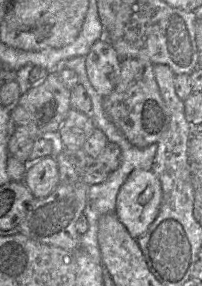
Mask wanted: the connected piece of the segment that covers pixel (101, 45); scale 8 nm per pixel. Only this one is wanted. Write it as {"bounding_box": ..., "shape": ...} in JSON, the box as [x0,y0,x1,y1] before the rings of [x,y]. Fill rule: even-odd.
{"bounding_box":[85,37,120,97],"shape":[[[104,37],[95,41],[85,56],[87,77],[102,97],[114,89],[120,75],[120,57]]]}

